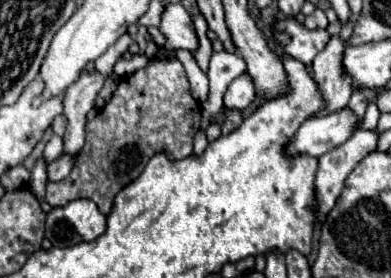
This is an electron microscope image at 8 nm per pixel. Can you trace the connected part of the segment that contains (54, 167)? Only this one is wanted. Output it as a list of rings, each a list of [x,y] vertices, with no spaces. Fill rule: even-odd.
[[[61,156],[59,160],[51,162],[51,164],[47,166],[47,178],[49,178],[49,182],[59,182],[59,180],[67,178],[69,172],[71,172],[71,164],[73,164],[73,162],[75,162],[75,160],[67,160],[67,156]]]

